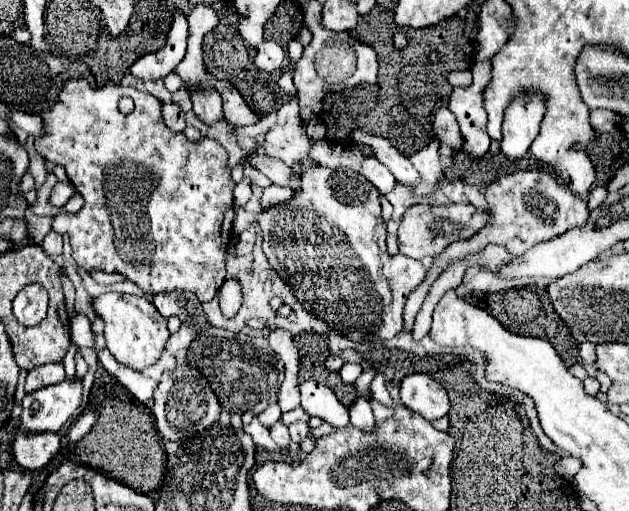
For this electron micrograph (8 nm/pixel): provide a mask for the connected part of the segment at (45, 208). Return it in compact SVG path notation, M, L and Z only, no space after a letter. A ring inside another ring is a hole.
M53 173L47 175L47 181L43 183L40 192L37 193L37 199L32 205L33 212L36 215L49 215L51 216L51 210L53 215L57 215L63 212L62 207L54 207L49 202L50 193L55 187L55 183L58 183L57 177Z

